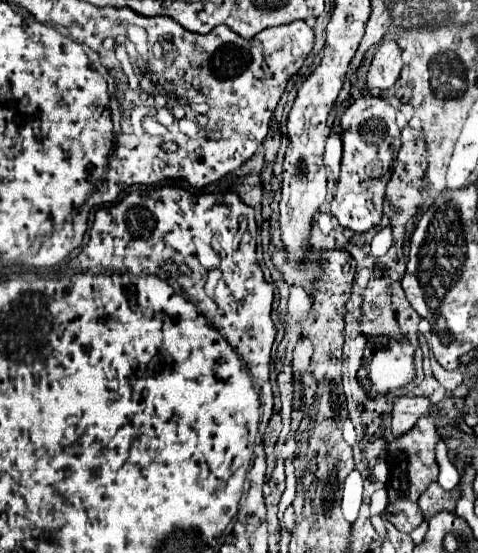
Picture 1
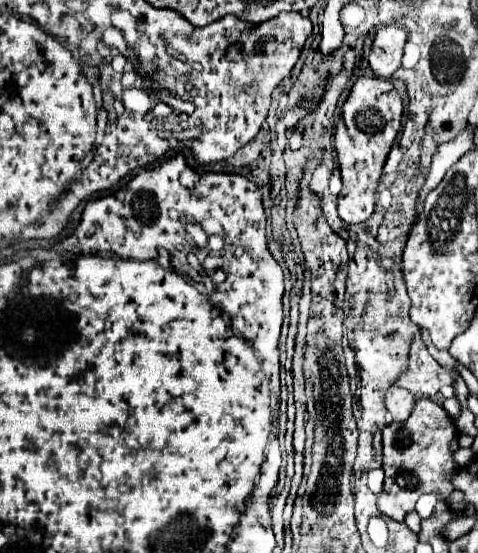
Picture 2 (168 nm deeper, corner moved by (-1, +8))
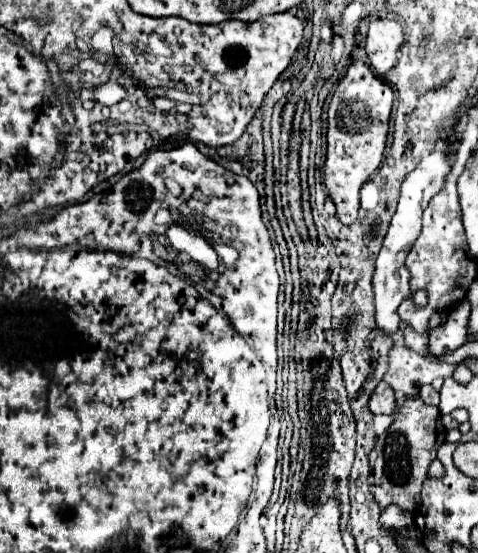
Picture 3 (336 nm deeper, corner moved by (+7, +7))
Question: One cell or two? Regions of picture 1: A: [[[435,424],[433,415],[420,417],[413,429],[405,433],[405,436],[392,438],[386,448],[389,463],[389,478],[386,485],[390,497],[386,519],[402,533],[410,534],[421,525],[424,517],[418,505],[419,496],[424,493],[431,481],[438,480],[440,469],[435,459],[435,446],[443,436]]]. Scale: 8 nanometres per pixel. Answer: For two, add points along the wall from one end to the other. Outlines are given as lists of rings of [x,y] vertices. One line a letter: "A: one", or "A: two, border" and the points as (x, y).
A: one

